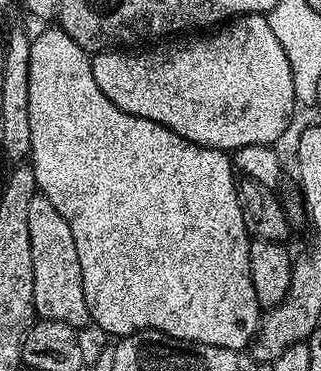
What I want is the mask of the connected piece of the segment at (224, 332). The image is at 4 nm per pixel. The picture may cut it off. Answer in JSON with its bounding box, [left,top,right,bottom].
[29,26,261,350]

